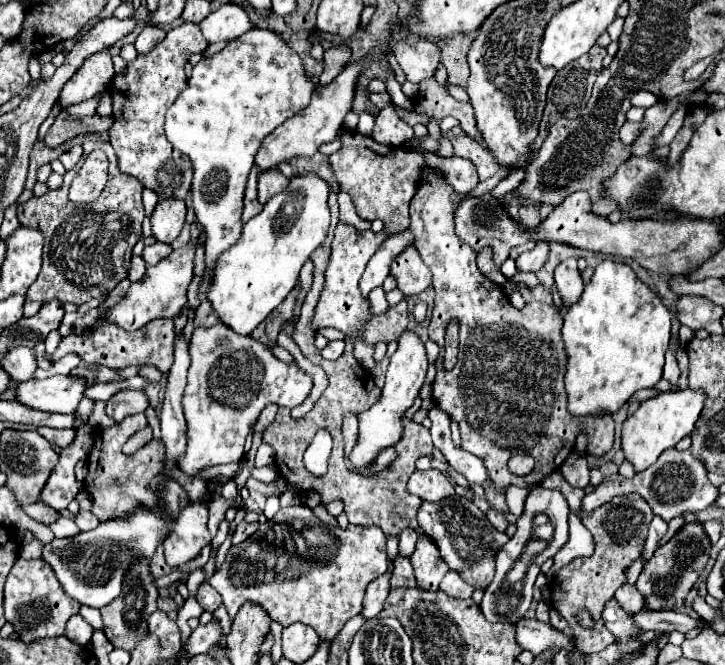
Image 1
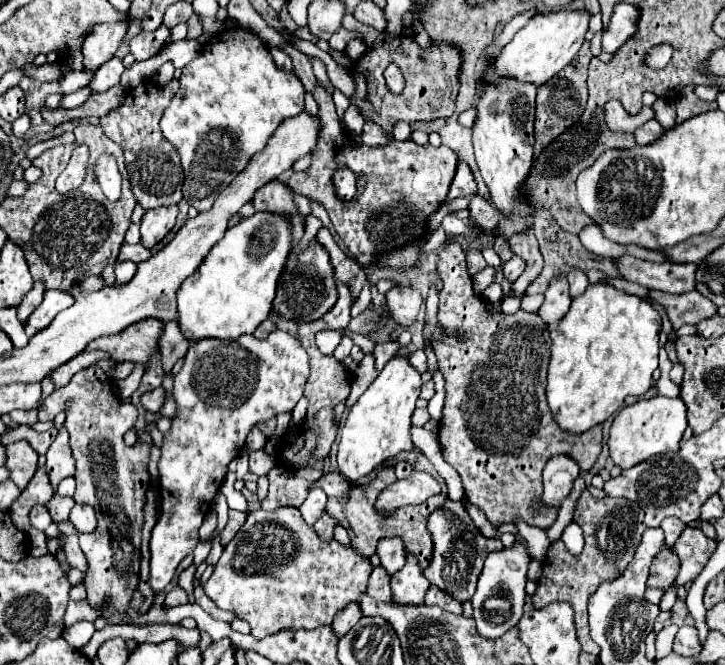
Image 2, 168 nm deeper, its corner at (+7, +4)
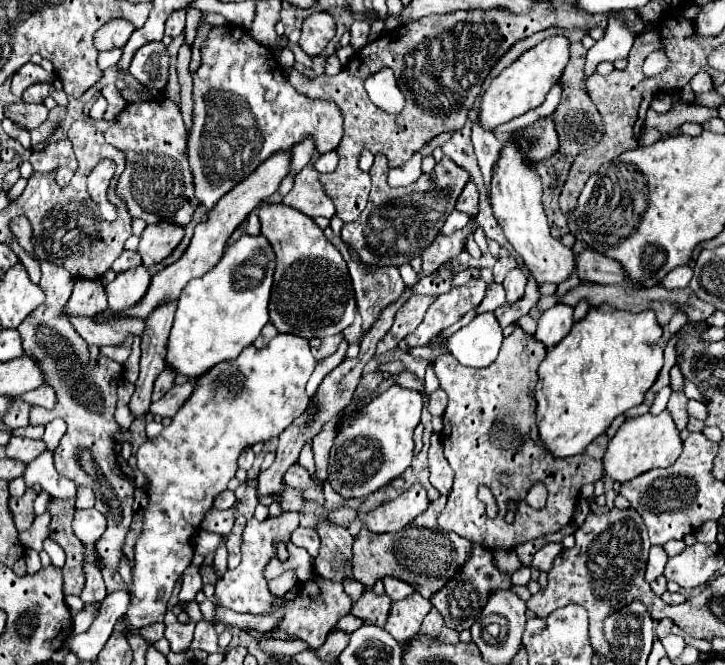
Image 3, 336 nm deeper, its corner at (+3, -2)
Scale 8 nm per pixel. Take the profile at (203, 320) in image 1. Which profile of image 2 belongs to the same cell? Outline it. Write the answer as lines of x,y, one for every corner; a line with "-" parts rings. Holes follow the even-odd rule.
177,319
165,323
165,333
161,337
161,355
163,355
163,371
165,373
171,371
175,361
187,353
189,345
191,345
191,341
183,335

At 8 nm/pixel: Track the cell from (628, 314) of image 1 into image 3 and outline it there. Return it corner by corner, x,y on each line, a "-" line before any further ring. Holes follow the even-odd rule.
557,303
539,317
535,339
551,349
547,351
547,357
539,365
539,381
535,385
535,401
537,401
535,415
537,415
539,439
553,457
565,459
565,457
583,453
595,437
599,437
609,429
615,417
623,415
627,409
643,401
645,391
655,383
663,367
663,349
659,347
661,335
663,331
653,311
643,311
641,315
629,315
627,311
593,311
591,309
583,321
577,321
573,325
573,309
561,307

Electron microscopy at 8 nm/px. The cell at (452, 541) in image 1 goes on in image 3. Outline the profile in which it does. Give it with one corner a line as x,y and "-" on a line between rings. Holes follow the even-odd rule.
475,545
473,555
469,557
469,563
465,567
461,567
461,571
457,571
457,575
437,595
433,595
431,605
443,615
445,627
461,633
463,629
471,629
471,625
477,621
479,613
483,611
483,607
493,591
509,589
509,587
511,587
511,581
509,581
509,577
501,575
493,555
489,555
489,551
485,551
485,547

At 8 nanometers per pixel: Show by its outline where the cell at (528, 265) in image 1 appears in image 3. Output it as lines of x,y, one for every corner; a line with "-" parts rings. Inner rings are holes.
513,269
505,281
503,281
503,287
507,291
507,303
515,303
519,301
523,295
525,295
525,285
527,285
527,279
529,275
523,271
523,269

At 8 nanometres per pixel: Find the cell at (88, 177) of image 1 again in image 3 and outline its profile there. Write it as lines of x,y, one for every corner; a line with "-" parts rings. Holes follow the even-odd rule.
69,139
49,143
40,152
32,151
29,161
35,171
41,173
56,171
55,181
59,187
69,183
69,179
73,177
73,171
77,169
77,161
75,161

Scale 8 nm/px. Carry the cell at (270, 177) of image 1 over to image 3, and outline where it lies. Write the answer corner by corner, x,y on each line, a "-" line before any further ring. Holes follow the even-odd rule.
263,205
259,211
261,235
271,243
277,267
269,301
271,323
279,333
293,333
305,339
329,337
349,327
357,313
355,293
347,263
327,241
323,229
307,215
287,205

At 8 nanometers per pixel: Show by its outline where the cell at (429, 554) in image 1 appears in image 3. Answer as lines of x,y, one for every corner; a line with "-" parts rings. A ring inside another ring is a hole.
413,593
409,599
391,605
385,631
389,631
391,637
405,649
417,635
421,621
429,611
431,611
431,603
423,599
419,593

